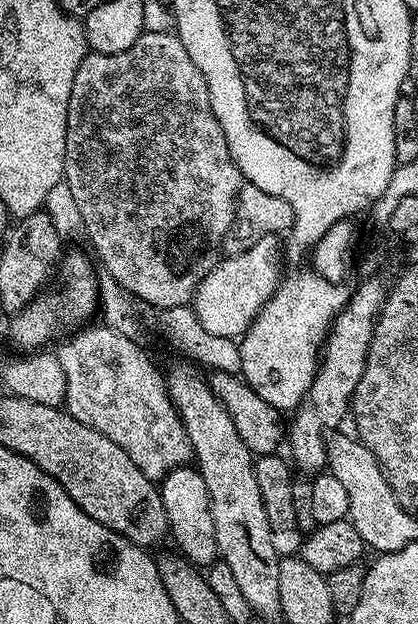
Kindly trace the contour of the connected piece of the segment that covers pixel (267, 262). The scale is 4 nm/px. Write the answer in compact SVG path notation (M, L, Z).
M274 237L263 238L246 252L218 259L217 265L199 282L191 309L203 330L224 338L240 338L261 313L261 308L277 289L277 243Z

